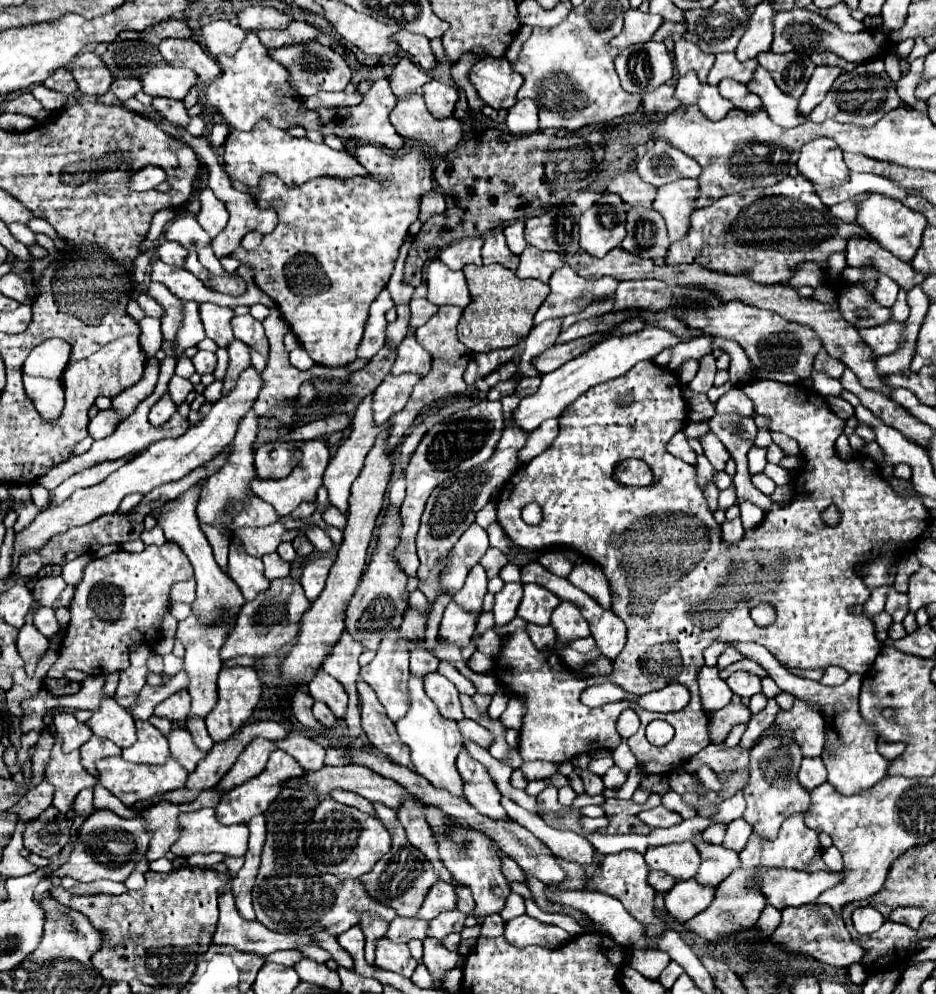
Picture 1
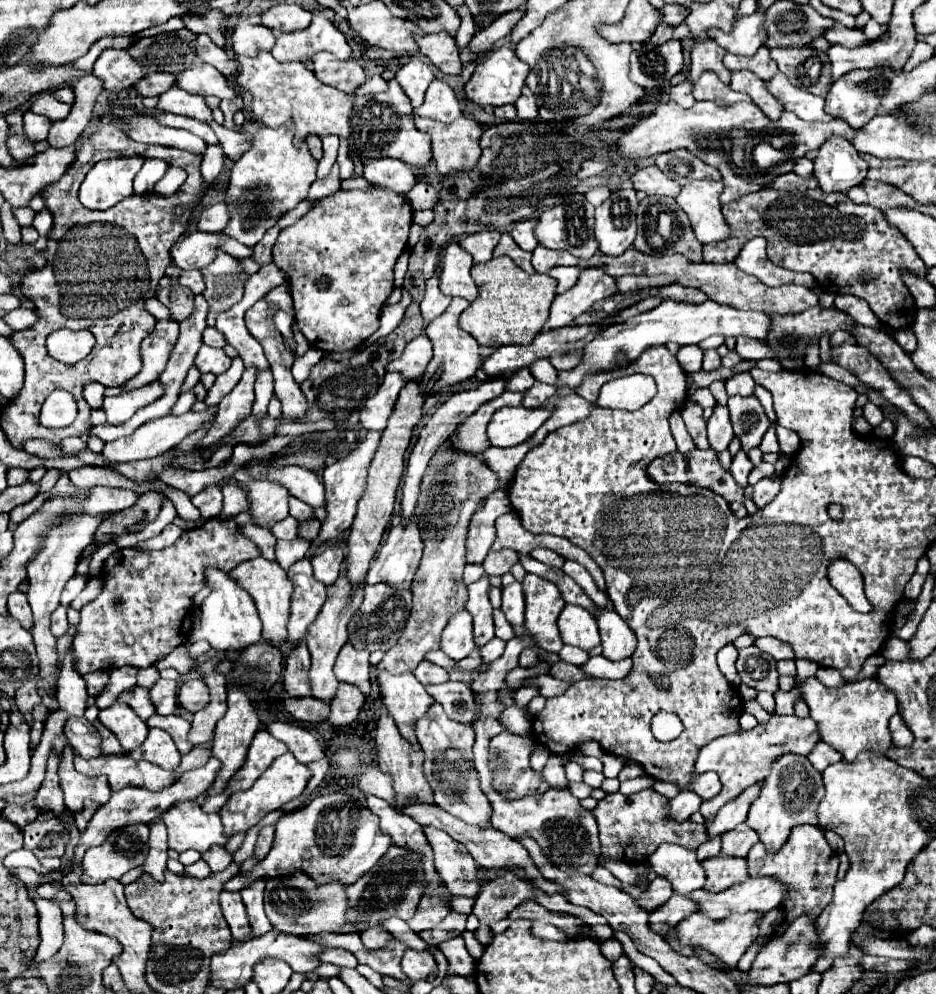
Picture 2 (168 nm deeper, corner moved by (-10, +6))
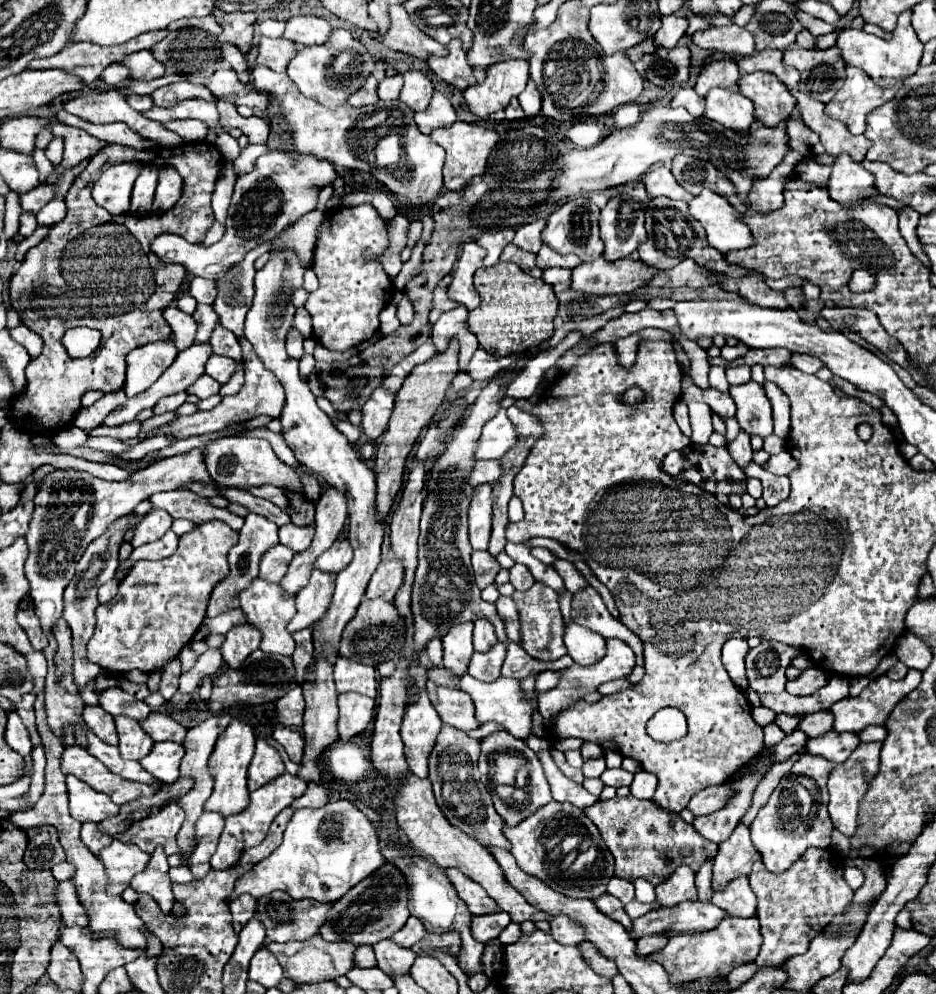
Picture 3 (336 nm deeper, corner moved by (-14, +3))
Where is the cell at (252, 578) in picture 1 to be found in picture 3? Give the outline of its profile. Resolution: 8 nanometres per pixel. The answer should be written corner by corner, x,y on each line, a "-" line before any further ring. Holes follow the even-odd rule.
255,578
245,590
239,592
239,602
241,602
241,610
245,612
247,620
261,630
263,640
261,640
261,650
263,652
271,652
271,654
285,654
291,656
295,650
295,642
293,636
285,630
289,620
295,616
295,598
293,596
285,596
281,584
277,582
267,582
263,578

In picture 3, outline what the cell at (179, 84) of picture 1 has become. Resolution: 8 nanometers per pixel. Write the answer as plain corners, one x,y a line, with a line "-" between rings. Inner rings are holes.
223,68
215,70
207,78
205,88
211,90
217,100
225,100
235,106
245,104
245,106
261,108
261,110
265,110
265,106
267,106
267,94
255,90
253,86
241,84
239,78
235,76
235,72
231,72
231,70
223,70

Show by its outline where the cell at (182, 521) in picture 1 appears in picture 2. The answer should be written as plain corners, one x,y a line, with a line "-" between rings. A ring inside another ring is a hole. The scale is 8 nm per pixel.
219,569
207,571
207,585
211,587
211,595
201,605
203,627
199,631
193,631
189,639
207,639
215,651
243,651
251,643
261,641
261,619
249,593
245,589
239,589
239,585

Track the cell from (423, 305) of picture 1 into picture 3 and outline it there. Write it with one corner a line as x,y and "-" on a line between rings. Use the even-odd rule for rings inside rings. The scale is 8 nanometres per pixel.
443,278
433,292
433,308
429,312
429,322
431,324
435,324
443,312
457,308
457,304
447,296
447,282
449,282
449,278

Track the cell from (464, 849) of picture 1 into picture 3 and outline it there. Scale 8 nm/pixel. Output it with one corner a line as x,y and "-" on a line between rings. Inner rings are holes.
497,910
497,912
491,912
491,914
483,914
483,916
473,916
471,932
473,932
475,940
489,942
489,940
495,940
509,922
511,922
511,918
503,910

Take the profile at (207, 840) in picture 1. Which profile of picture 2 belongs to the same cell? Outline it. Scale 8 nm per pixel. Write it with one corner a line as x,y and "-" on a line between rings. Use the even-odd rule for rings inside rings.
193,801
171,805
159,819
169,831
169,849
183,853
195,849
205,853
211,845
225,845
223,825
219,813
205,813

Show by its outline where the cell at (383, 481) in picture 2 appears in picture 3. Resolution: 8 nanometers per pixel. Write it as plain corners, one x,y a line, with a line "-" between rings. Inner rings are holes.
453,340
443,354
437,354
435,360
427,360
427,364
419,364
419,368
415,368
415,372
411,372
411,376
407,376
405,384
401,386
401,390
395,396
395,410
391,414
391,420
389,420
385,434
379,440
377,456
375,456
375,468
377,468
375,512
381,522
385,522
387,514
391,512
393,500
403,484
405,460
407,460
417,436
421,434
421,430
431,422
431,418
439,410
439,406
445,398
447,386
451,384
453,376
459,372
457,354
459,354
459,344
455,344
455,340

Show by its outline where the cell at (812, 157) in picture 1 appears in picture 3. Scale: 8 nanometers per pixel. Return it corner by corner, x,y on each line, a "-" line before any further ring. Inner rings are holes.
839,154
831,164
827,190
835,202
851,204
855,200
867,198
873,192
873,176
849,154

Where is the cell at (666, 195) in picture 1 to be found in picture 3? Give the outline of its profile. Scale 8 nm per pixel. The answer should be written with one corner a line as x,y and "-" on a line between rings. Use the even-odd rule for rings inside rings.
707,188
689,202
689,214
701,222
709,244
721,254
753,244
753,236
741,222
739,212
723,196

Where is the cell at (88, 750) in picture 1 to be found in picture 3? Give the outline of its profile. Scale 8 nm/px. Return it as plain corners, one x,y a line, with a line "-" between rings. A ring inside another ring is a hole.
85,706
83,710
83,720
89,730
93,730
101,740
107,740
107,744
117,744
117,732
115,732
115,722
113,716
103,712
99,706

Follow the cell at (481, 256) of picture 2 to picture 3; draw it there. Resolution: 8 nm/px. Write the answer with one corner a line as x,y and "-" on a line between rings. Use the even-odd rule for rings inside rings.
503,228
503,230
497,230
497,232
493,232
493,234
483,234
483,236
477,240
477,244
487,250
487,256
485,256
485,260
483,260
483,266
493,266
493,264
499,260
503,248
513,240
513,234
515,234
515,232
513,232
511,228

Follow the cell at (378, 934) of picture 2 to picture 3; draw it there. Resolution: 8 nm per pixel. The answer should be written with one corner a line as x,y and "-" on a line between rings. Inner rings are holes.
389,938
373,944
373,950
377,956
377,966
389,976
391,976
391,972
409,972
411,964
417,956
411,948
403,948

